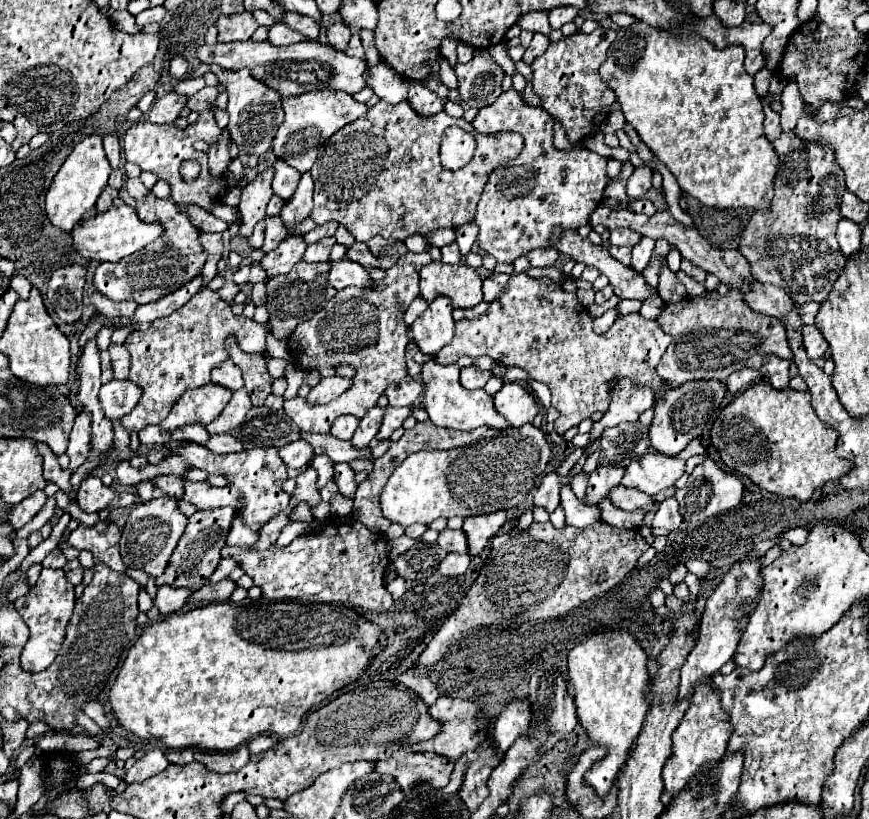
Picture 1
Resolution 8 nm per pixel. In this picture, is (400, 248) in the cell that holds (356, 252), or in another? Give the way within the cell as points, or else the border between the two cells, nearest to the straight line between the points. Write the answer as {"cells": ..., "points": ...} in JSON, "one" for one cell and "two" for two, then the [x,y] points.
{"cells":"two","points":[[367,242],[368,249],[370,249],[372,255],[374,255],[374,257],[376,257],[376,259],[379,261],[379,268]]}

